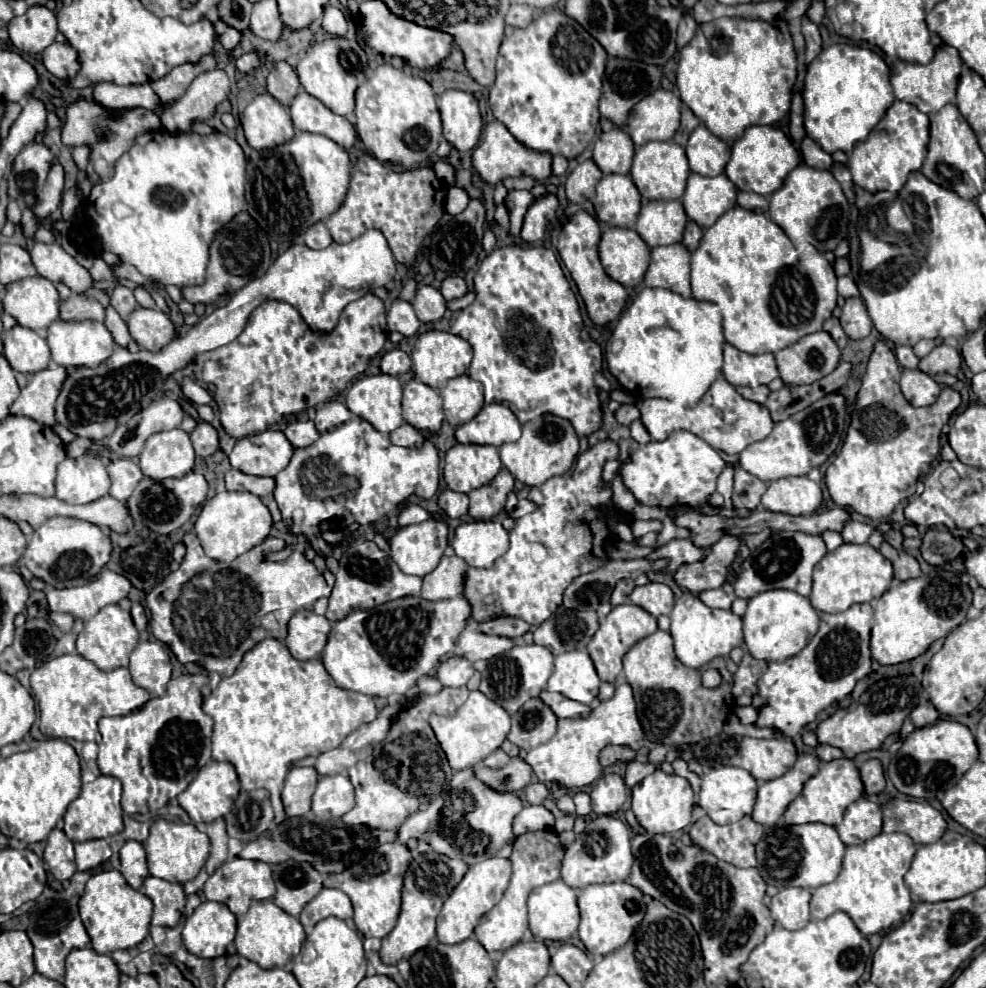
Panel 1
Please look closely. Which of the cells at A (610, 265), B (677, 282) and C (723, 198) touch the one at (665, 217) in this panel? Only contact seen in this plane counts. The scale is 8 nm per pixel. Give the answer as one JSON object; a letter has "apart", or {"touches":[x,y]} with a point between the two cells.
{"A":{"touches":[642,239]},"B":{"touches":[665,245]},"C":{"touches":[684,210]}}

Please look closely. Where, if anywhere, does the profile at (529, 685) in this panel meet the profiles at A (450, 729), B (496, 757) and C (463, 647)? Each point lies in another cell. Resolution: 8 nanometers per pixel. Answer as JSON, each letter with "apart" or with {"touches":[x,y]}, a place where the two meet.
{"A":{"touches":[495,702]},"B":"apart","C":{"touches":[503,652]}}

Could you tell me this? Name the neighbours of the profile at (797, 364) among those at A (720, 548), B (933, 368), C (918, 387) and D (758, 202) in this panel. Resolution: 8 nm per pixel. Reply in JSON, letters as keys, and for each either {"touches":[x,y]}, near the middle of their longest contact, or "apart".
{"A":"apart","B":"apart","C":"apart","D":"apart"}

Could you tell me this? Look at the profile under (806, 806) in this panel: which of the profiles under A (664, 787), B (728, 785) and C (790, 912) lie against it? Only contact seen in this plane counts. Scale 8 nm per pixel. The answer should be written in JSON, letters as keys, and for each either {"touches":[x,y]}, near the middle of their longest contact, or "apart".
{"A":"apart","B":"apart","C":"apart"}

